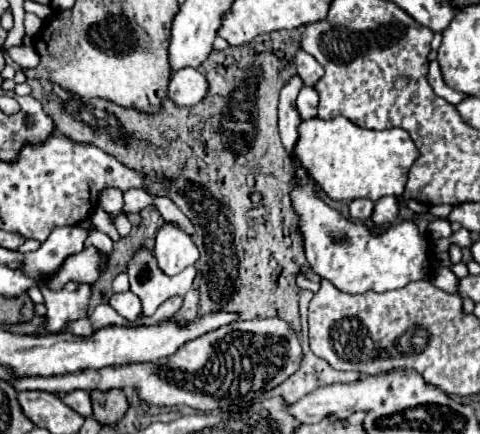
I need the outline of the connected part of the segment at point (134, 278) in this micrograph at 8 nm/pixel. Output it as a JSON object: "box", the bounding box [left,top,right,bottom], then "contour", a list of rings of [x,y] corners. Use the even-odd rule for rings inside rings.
{"box":[127,246,197,314],"contour":[[[147,246],[135,250],[129,260],[127,274],[131,282],[131,292],[135,292],[143,302],[143,314],[153,314],[159,304],[171,296],[185,296],[193,284],[197,268],[187,268],[177,276],[167,276],[159,266],[157,258]]]}

